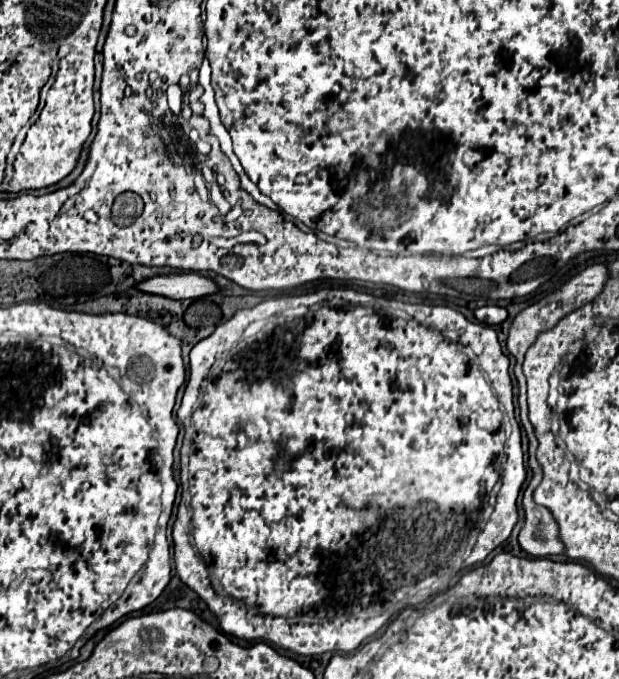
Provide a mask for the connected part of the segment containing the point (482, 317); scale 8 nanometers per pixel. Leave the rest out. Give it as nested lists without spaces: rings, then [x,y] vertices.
[[[480,307],[474,311],[476,319],[486,325],[500,325],[508,319],[508,311],[502,307]]]

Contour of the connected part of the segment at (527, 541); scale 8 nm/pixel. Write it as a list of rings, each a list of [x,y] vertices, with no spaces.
[[[524,495],[524,511],[526,521],[518,535],[520,547],[532,557],[560,555],[564,553],[564,543],[560,543],[560,529],[556,527],[556,519],[546,507],[534,503],[532,495]]]

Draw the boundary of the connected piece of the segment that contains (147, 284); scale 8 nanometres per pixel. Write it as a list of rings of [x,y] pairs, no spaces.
[[[182,273],[182,275],[156,275],[138,285],[140,291],[164,295],[170,299],[198,299],[210,293],[216,293],[218,287],[212,279],[202,277],[198,273]]]

